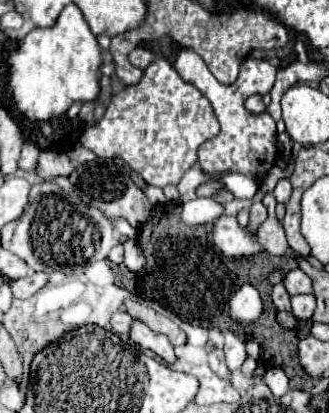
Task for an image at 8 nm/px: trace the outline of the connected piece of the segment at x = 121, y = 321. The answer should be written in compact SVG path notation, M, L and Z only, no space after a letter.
M120 310L112 316L112 328L114 328L116 334L128 334L130 326L132 326L132 316L128 312Z

